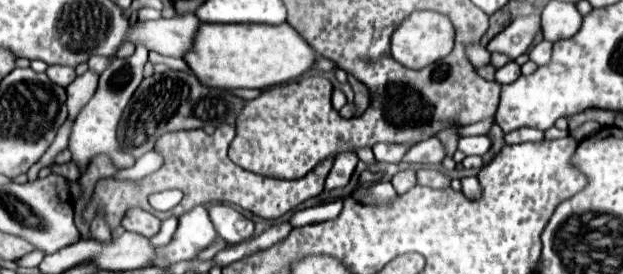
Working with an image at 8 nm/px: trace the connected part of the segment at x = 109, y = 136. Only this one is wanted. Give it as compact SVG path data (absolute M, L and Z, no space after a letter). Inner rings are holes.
M140 45L140 47L136 47L136 53L128 59L114 57L110 67L100 75L96 95L88 101L86 107L82 107L80 115L76 117L72 135L70 135L70 145L68 145L68 149L72 151L72 161L76 161L82 169L86 169L90 159L98 153L108 153L116 167L132 167L134 165L134 157L124 153L116 143L116 127L118 127L118 121L122 117L126 103L130 101L130 97L134 95L134 91L138 89L138 85L142 81L142 69L144 69L146 61L148 61L148 49Z

